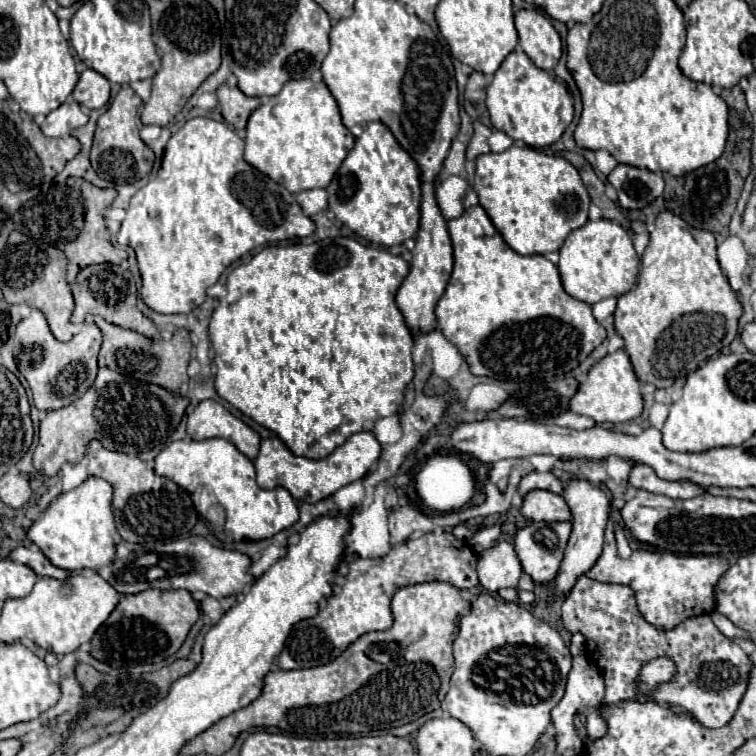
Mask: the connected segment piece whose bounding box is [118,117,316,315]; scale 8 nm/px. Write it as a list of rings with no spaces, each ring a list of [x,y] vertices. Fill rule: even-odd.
[[[194,117],[166,143],[158,177],[130,199],[126,219],[118,231],[118,243],[130,245],[136,251],[142,275],[142,301],[152,311],[170,315],[190,313],[200,307],[206,301],[206,289],[218,281],[232,261],[240,259],[254,247],[308,237],[314,229],[314,221],[302,213],[296,199],[292,203],[292,193],[286,187],[274,183],[244,161],[244,141],[230,127],[208,117]]]

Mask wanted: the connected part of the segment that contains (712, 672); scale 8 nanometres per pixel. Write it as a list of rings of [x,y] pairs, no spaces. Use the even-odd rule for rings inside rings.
[[[582,575],[576,581],[570,595],[562,601],[562,623],[570,633],[578,631],[586,637],[586,655],[604,673],[604,683],[606,683],[606,695],[602,701],[604,705],[614,705],[614,703],[630,701],[630,699],[632,701],[648,701],[650,699],[650,701],[664,703],[670,707],[680,707],[686,711],[686,715],[696,719],[700,725],[704,725],[708,729],[718,729],[718,727],[724,727],[734,717],[738,703],[742,699],[742,693],[746,691],[746,681],[748,681],[748,673],[750,673],[750,659],[740,649],[740,645],[736,641],[724,637],[718,631],[718,627],[712,623],[710,615],[690,617],[670,631],[656,631],[650,623],[646,623],[646,619],[638,611],[634,591],[630,587],[608,585],[608,583],[600,583],[600,581],[594,581],[590,577]],[[656,657],[672,659],[676,665],[676,673],[670,681],[666,681],[664,685],[656,685],[646,695],[638,689],[636,677],[640,675],[640,669]]]

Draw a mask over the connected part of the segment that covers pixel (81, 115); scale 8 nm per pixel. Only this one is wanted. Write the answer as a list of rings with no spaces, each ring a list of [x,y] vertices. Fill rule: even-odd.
[[[70,99],[62,103],[58,109],[54,109],[52,113],[48,113],[40,129],[46,137],[62,137],[86,123],[88,123],[88,115],[82,111],[82,107],[76,101]]]

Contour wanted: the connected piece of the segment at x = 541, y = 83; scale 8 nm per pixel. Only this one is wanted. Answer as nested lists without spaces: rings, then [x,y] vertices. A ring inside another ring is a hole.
[[[520,49],[512,51],[494,73],[494,79],[486,89],[486,107],[496,129],[504,131],[514,141],[524,141],[530,147],[556,143],[574,115],[572,95],[566,85],[548,71],[538,69]]]

